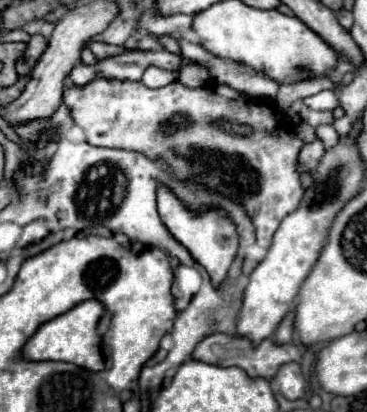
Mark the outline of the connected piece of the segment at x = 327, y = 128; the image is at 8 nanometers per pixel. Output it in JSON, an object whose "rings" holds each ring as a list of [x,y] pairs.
{"rings":[[[318,125],[316,127],[316,135],[324,141],[326,149],[330,149],[334,143],[338,143],[338,133],[334,131],[332,125]]]}

